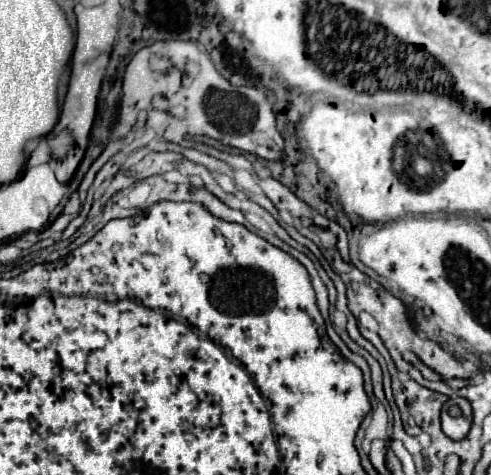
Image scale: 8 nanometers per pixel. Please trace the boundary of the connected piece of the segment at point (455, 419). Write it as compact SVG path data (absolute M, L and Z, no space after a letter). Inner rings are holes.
M450 398L442 408L442 430L452 440L462 440L472 426L472 408L464 398ZM460 410L460 412L452 412Z

